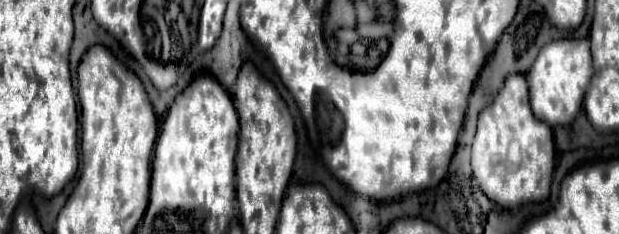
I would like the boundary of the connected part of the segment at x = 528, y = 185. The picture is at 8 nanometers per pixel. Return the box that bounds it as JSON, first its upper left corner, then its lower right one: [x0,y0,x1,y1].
[472,75,554,209]

